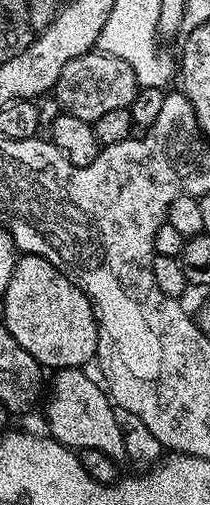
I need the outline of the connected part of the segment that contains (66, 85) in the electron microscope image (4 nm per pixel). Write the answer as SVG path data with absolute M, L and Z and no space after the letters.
M93 50L66 62L54 89L61 109L74 118L94 122L110 110L129 107L138 91L134 70L122 58Z

